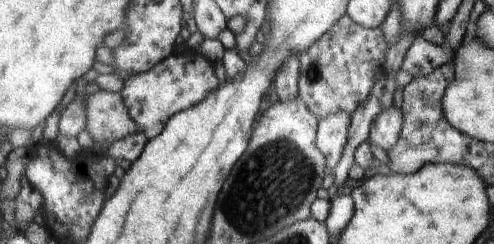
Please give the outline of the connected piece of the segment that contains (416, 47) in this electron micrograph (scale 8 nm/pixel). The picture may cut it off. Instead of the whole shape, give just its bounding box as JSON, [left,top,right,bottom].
[401,34,453,79]

